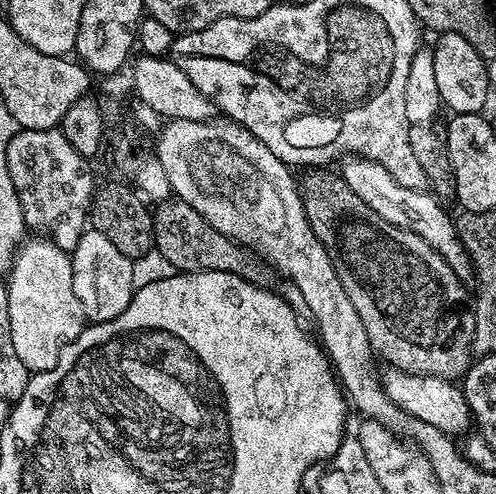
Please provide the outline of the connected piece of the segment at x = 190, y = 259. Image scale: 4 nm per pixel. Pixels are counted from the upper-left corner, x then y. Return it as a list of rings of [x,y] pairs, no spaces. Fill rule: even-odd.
[[[170,198],[162,200],[152,209],[153,242],[159,253],[163,254],[175,266],[178,272],[202,272],[203,270],[223,270],[235,274],[256,288],[274,287],[275,269],[268,260],[252,250],[246,250],[236,240],[227,238],[215,230],[187,202]]]

